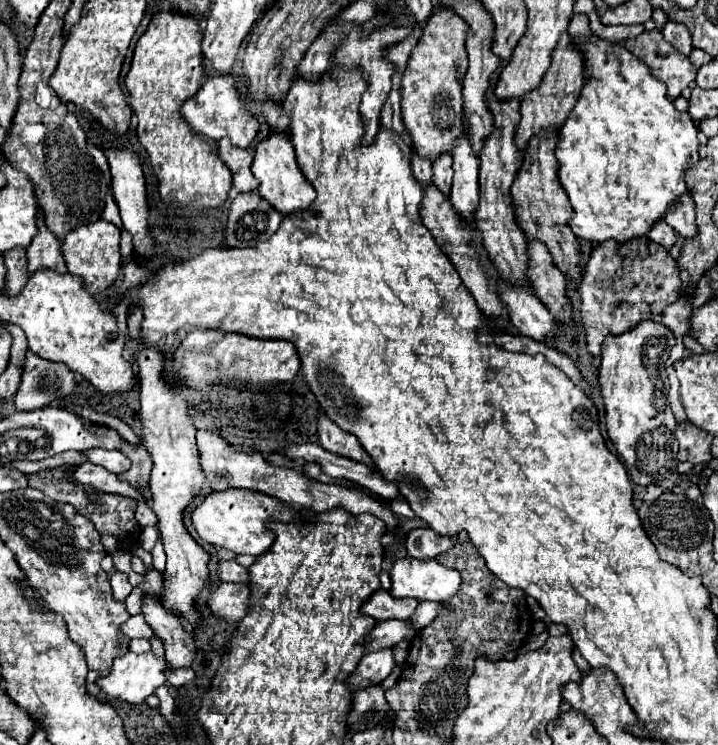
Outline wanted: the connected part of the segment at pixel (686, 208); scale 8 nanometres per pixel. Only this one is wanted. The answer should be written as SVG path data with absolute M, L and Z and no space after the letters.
M685 193L685 197L681 201L677 201L677 205L673 205L673 209L669 209L669 213L665 215L665 221L669 221L669 225L681 235L681 237L691 237L695 235L697 227L695 227L695 209L693 209L693 199L689 193Z

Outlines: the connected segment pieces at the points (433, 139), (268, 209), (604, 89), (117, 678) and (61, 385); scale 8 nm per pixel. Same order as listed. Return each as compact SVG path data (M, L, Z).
M435 9L427 25L423 27L423 37L411 53L407 63L403 83L401 83L401 115L405 129L413 141L415 153L423 159L435 161L443 153L451 151L453 145L463 137L463 77L467 73L467 49L465 37L469 25L449 9Z
M239 193L231 201L231 207L229 207L225 243L229 247L253 247L259 241L267 241L279 229L281 219L283 217L265 199L261 199L257 193Z
M591 33L589 37L573 37L571 45L581 51L583 59L585 59L585 85L581 89L581 95L579 95L579 101L577 105L573 107L573 121L565 121L565 125L561 127L559 131L559 137L557 137L557 147L555 147L555 157L559 161L559 181L561 181L561 187L565 189L565 193L569 195L569 201L573 205L573 217L569 221L569 227L571 231L577 235L577 237L583 237L587 241L593 241L593 243L599 243L599 241L607 241L607 239L615 239L619 243L631 239L631 237L641 237L641 235L647 235L649 229L653 227L655 221L663 219L669 203L673 203L681 193L687 191L685 187L685 181L683 181L683 175L685 171L697 163L699 155L697 155L697 147L699 147L699 139L697 139L697 125L693 123L693 119L689 117L687 111L677 111L673 107L673 103L665 97L665 85L661 81L657 81L649 69L645 69L645 63L643 61L637 61L637 57L633 57L633 53L629 53L625 47L613 47L611 41Z
M127 651L125 655L113 661L109 675L103 677L105 697L127 701L127 703L143 703L159 685L165 683L165 659L155 657L151 651L137 655Z
M27 351L21 385L15 393L17 411L43 409L53 401L67 399L77 391L77 375L67 365L45 361L37 353Z

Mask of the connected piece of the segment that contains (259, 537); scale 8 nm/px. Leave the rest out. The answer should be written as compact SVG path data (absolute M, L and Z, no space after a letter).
M227 489L209 493L191 513L191 521L203 541L215 547L225 547L233 553L247 553L257 557L265 553L273 543L273 533L265 529L265 523L273 517L275 521L291 521L291 517L295 519L295 515L297 513L285 503L263 493L253 493L247 489Z

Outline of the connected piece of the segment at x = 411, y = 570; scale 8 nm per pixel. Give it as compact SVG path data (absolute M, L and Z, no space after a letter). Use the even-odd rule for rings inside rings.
M405 557L393 563L393 597L413 597L419 601L447 601L461 587L461 575L441 565L437 559Z

